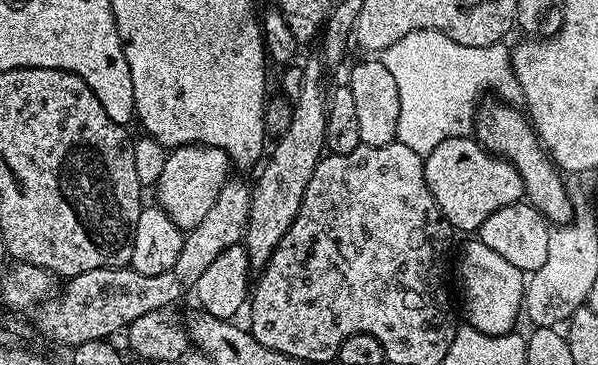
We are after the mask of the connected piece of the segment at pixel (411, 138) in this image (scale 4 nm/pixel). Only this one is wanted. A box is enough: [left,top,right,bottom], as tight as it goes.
[380,31,522,157]

